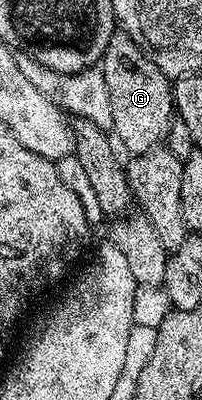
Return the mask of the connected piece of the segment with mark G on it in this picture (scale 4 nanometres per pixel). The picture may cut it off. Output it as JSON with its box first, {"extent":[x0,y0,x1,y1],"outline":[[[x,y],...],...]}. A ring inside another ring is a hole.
{"extent":[101,32,175,155],"outline":[[[114,32],[101,60],[101,70],[107,84],[112,117],[112,132],[116,140],[133,155],[146,153],[160,146],[167,137],[175,115],[172,82],[126,33]]]}

